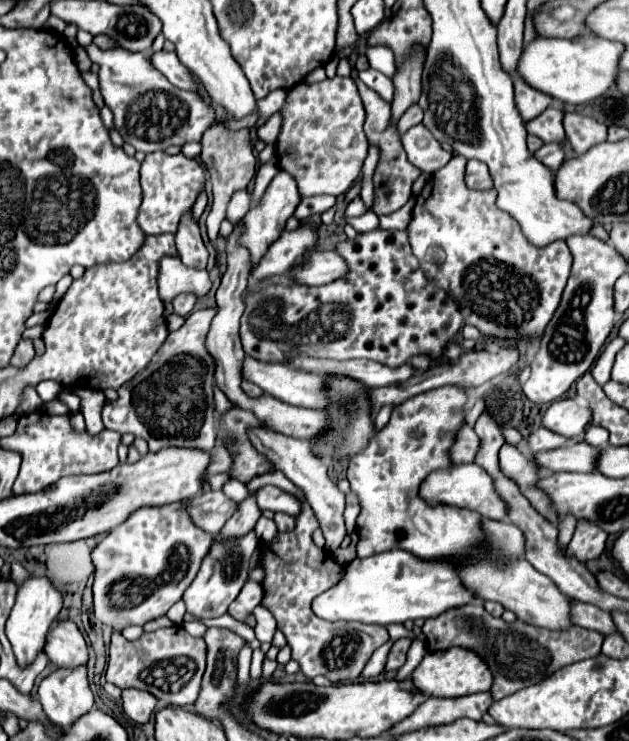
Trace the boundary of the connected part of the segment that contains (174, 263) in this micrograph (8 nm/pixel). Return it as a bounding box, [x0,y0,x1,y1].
[160,258,212,304]

